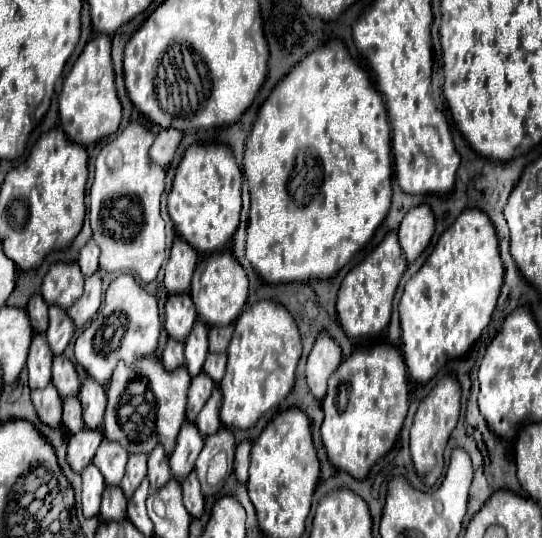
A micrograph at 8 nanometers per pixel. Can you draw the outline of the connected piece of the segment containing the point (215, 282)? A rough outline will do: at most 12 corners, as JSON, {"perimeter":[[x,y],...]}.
{"perimeter":[[232,252],[200,260],[190,296],[208,326],[244,310],[248,278]]}

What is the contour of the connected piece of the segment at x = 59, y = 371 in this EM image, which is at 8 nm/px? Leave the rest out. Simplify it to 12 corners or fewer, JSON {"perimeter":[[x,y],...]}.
{"perimeter":[[56,356],[52,384],[60,396],[76,396],[80,378],[74,364]]}

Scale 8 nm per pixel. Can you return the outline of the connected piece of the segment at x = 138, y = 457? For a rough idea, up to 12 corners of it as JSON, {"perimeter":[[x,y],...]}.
{"perimeter":[[146,454],[128,458],[120,482],[126,498],[132,498],[146,476]]}

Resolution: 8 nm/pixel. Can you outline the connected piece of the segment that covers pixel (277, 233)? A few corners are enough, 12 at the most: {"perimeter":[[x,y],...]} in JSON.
{"perimeter":[[340,40],[244,150],[246,258],[332,278],[392,198],[388,112]]}

